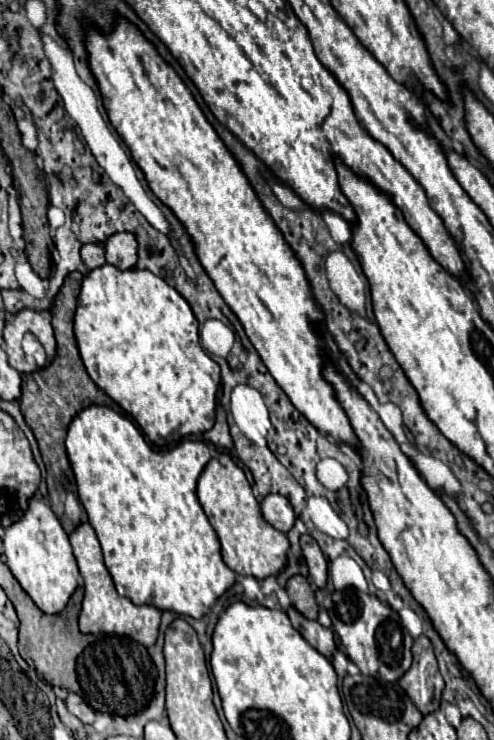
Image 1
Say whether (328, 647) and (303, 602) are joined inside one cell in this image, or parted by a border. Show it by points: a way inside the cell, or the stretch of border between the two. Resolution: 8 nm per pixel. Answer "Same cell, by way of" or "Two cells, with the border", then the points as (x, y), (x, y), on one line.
Two cells, with the border (291, 606), (293, 606), (297, 611), (299, 611), (301, 615), (304, 615), (308, 620), (317, 620)

